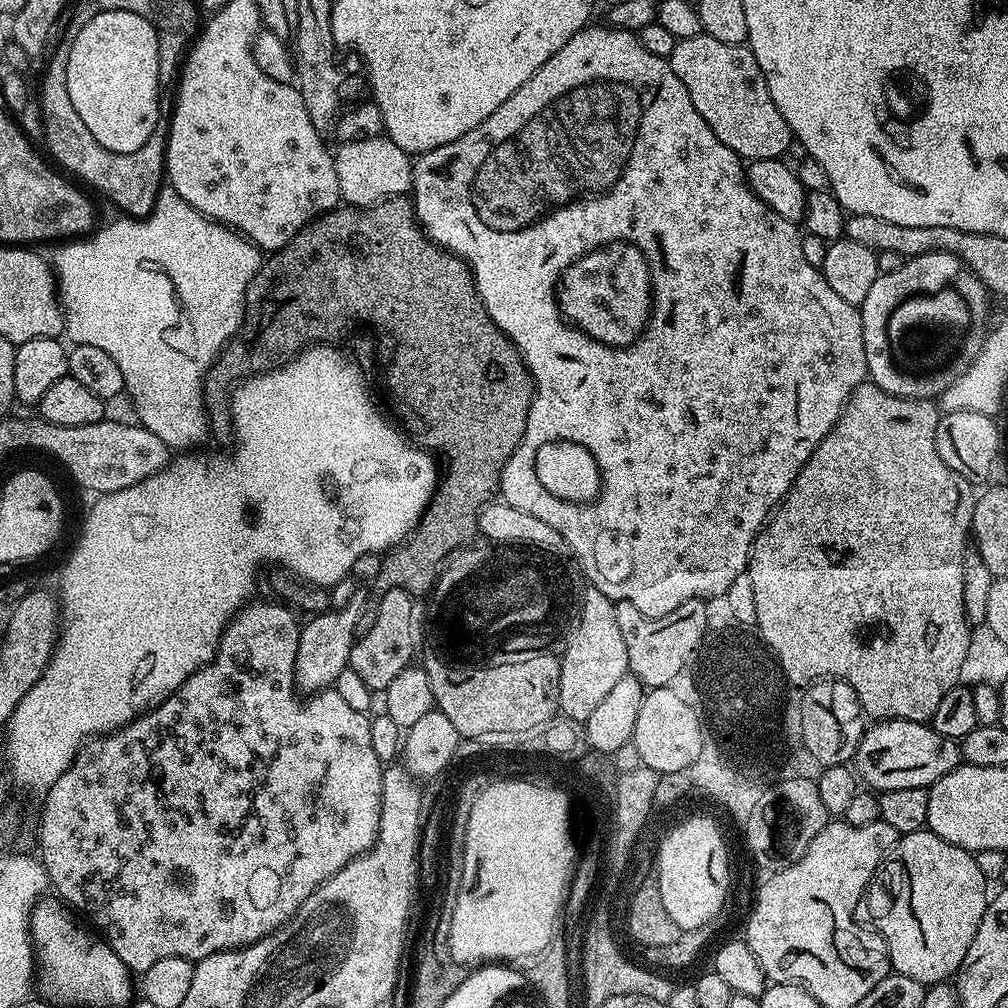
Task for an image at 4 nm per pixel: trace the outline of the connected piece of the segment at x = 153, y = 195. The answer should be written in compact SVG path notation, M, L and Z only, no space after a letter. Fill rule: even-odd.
M154 128L153 134L146 140L142 147L128 154L128 160L124 160L121 152L110 151L104 160L100 160L100 168L92 164L92 172L88 172L81 181L89 187L94 187L122 208L127 215L134 218L143 218L151 212L156 204L159 191L164 180L166 168L166 155L160 152L160 129ZM108 156L115 156L116 160L108 160Z

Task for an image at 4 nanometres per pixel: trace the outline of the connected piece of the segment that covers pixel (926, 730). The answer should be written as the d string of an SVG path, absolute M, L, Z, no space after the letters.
M882 720L865 731L856 748L854 768L859 779L877 793L907 788L932 787L940 776L950 774L962 763L959 743L945 740L927 723L918 720Z

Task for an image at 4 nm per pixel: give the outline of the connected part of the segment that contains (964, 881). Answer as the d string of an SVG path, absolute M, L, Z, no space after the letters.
M927 830L903 833L866 889L871 927L886 942L893 969L899 975L914 978L914 982L925 986L947 981L948 975L952 971L953 975L964 964L966 954L974 942L974 934L978 934L982 914L987 910L990 899L988 888L989 881L985 880L982 870L978 870L973 853Z

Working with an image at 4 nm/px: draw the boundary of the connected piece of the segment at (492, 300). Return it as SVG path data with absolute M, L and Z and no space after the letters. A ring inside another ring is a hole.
M585 26L585 28L583 28L583 30L581 30L581 32L579 32L579 33L578 33L578 34L574 34L574 38L570 38L570 42L566 42L566 46L562 46L562 50L558 50L558 51L557 51L557 52L556 52L556 53L554 53L554 54L553 54L553 55L552 55L552 57L550 57L550 58L549 58L549 60L547 60L547 62L546 62L546 63L545 63L545 64L543 64L543 66L541 66L541 68L539 68L539 70L537 70L537 71L536 71L536 72L535 72L535 73L534 73L534 74L530 74L530 78L526 78L526 82L522 82L522 86L518 86L518 90L514 90L514 94L510 94L510 98L506 98L506 102L502 102L502 106L498 106L498 110L494 110L494 114L490 114L490 118L486 118L486 122L482 122L482 123L481 123L481 124L479 124L479 125L478 125L478 126L474 126L474 130L470 130L470 131L469 131L469 132L467 132L467 133L466 133L466 134L462 134L462 138L454 138L454 142L446 142L446 146L438 146L438 147L437 147L437 148L435 148L435 149L434 149L434 150L430 150L430 151L429 151L429 152L422 152L422 153L419 153L419 155L417 155L417 156L416 156L416 157L415 157L415 160L414 160L414 163L413 163L413 166L412 166L412 187L411 187L411 189L410 189L410 199L411 199L411 202L412 202L412 207L413 207L413 208L415 208L415 209L416 209L416 222L417 222L417 225L419 225L419 227L420 227L420 228L421 228L421 229L423 229L423 231L424 231L424 232L425 232L425 233L426 233L426 235L427 235L427 237L428 237L428 239L429 239L429 240L431 240L431 241L432 241L432 243L433 243L433 244L437 244L437 246L439 246L439 247L440 247L440 248L443 248L443 249L444 249L444 251L446 251L446 252L451 252L451 253L452 253L452 255L453 255L453 256L459 256L459 257L460 257L460 259L461 259L461 260L463 260L463 261L464 261L464 262L465 262L465 264L466 264L466 265L468 265L468 267L469 267L469 271L470 271L470 272L471 272L471 273L472 273L472 279L473 279L473 280L475 280L475 282L476 282L476 292L477 292L477 294L478 294L478 295L480 295L480 301L482 301L482 303L483 303L483 304L484 304L484 305L485 305L485 306L486 306L486 310L487 310L487 311L488 311L488 313L489 313L489 314L490 314L490 318L491 318L491 319L492 319L492 320L493 320L493 321L494 321L494 322L495 322L495 323L496 323L496 324L497 324L497 325L498 325L498 327L500 327L500 330L501 330L501 332L503 332L503 333L504 333L504 335L505 335L505 336L507 336L507 337L508 337L508 339L509 339L509 340L518 340L518 298L520 298L520 296L523 296L523 295L527 295L527 296L532 296L532 298L536 298L536 302L542 302L542 304L544 304L544 314L554 314L554 316L561 316L561 317L562 317L562 318L563 318L563 319L564 319L564 320L565 320L565 321L566 321L566 322L567 322L567 323L570 323L570 324L571 324L571 325L574 325L574 326L575 326L575 325L576 325L576 323L577 323L577 322L578 322L578 319L581 319L581 320L584 320L584 316L579 316L579 314L580 314L580 312L568 312L568 304L580 304L580 308L588 308L588 316L592 316L592 320L596 320L596 312L600 312L600 316L608 316L608 320L612 320L612 314L615 314L615 316L618 316L618 317L620 317L620 319L624 319L624 320L626 320L626 322L628 322L628 320L630 320L630 318L632 318L632 316L634 316L634 312L632 312L632 310L628 310L628 308L626 308L626 304L620 304L620 300L604 300L604 301L602 301L602 302L600 302L600 301L598 301L598 300L597 300L597 298L596 298L596 296L588 296L588 292L584 292L584 288L568 288L568 283L566 283L566 282L565 282L565 281L563 281L563 280L562 280L562 281L561 281L561 282L560 282L560 283L559 283L559 286L558 286L558 287L557 287L557 284L558 284L558 281L559 281L559 278L560 278L560 277L561 277L561 274L562 274L562 273L563 273L563 270L564 270L564 269L566 269L566 268L567 268L567 267L568 267L568 266L569 266L569 265L570 265L570 264L572 264L572 263L573 263L573 261L575 261L575 262L577 262L577 263L583 263L583 262L584 262L584 260L588 260L588 252L591 252L591 251L592 251L592 250L593 250L593 249L595 249L595 248L598 248L598 247L603 247L603 246L604 246L604 245L605 245L605 244L611 244L611 243L613 243L613 242L638 242L638 244L639 244L639 247L640 247L640 248L641 248L641 249L644 249L644 250L649 250L649 249L648 249L648 248L652 248L652 247L654 247L654 246L655 246L655 245L656 245L656 244L657 244L657 242L670 242L670 250L668 250L668 249L666 249L666 248L664 248L664 249L662 249L662 250L661 250L661 252L660 252L660 254L661 254L661 256L662 256L662 257L664 257L664 262L663 262L663 264L662 264L662 268L660 268L660 269L658 269L658 270L657 270L657 269L655 269L655 272L654 272L654 276L655 276L655 279L656 279L656 280L657 280L657 281L660 281L660 280L664 280L664 285L662 285L662 286L661 286L661 288L658 288L658 293L657 293L657 294L656 294L656 295L655 295L655 298L654 298L654 300L655 300L655 304L654 304L654 305L653 305L653 307L652 307L652 315L651 315L651 316L649 316L649 317L648 317L648 322L647 322L647 325L646 325L646 328L647 328L647 330L646 330L646 331L645 331L645 332L644 332L644 333L643 333L643 335L641 335L641 336L640 336L640 337L639 337L639 338L636 338L636 339L633 339L633 340L632 340L632 341L631 341L631 344L633 344L633 346L644 346L644 348L662 348L662 346L664 346L664 352L670 352L670 364L658 364L658 368L660 368L660 370L658 370L658 388L656 388L656 390L654 390L654 392L652 392L652 390L646 390L646 382L642 382L642 384L644 384L644 388L640 388L640 384L638 384L638 382L634 382L634 384L632 384L632 386L626 386L626 384L624 384L624 380L626 380L626 382L628 382L628 378L630 378L630 376L638 376L638 374L632 374L632 372L630 372L630 370L626 370L626 372L624 372L624 374L622 374L622 372L620 372L620 374L618 374L618 372L616 372L616 374L610 374L610 376L608 376L608 384L604 384L604 386L606 386L606 388L614 388L614 390L610 390L610 392L608 392L608 390L600 390L600 388L598 388L598 390L596 390L596 388L586 388L586 390L584 390L584 392L550 392L550 384L548 384L548 376L538 376L538 378L532 378L532 382L533 382L533 385L534 385L534 395L533 395L533 397L532 397L532 405L531 405L531 406L530 406L530 410L529 410L529 411L528 411L528 421L527 421L527 422L526 422L526 430L525 430L525 431L524 431L524 433L523 433L523 434L522 434L522 438L521 438L521 439L520 439L520 445L518 445L518 447L517 447L517 448L516 448L516 449L515 449L515 450L514 450L514 454L513 454L513 455L512 455L512 456L511 456L511 457L510 457L510 459L509 459L509 460L508 460L508 461L507 461L507 462L506 462L506 466L505 466L505 467L504 467L504 472L503 472L503 474L502 474L502 475L501 475L501 476L500 476L500 486L499 486L499 489L498 489L498 492L499 492L499 495L500 495L500 496L501 496L501 497L502 497L502 500L503 500L503 503L505 503L505 504L508 504L508 505L509 505L509 506L510 506L510 507L514 507L514 508L517 508L517 509L518 509L518 510L520 510L520 511L525 511L525 512L526 512L526 514L528 514L528 515L532 515L532 516L533 516L533 517L534 517L534 518L536 518L536 519L541 519L541 520L542 520L542 522L546 522L546 525L548 525L548 526L550 526L550 527L553 527L553 528L554 528L554 530L556 530L556 531L557 531L557 532L558 532L558 534L560 534L560 535L561 535L561 537L562 537L562 539L564 539L564 541L565 541L565 543L566 543L566 544L567 544L567 546L568 546L568 549L569 549L569 551L570 551L570 552L571 552L571 555L572 555L572 556L573 556L573 557L574 557L574 560L575 560L575 563L576 563L576 564L577 564L577 565L578 565L578 568L579 568L579 571L580 571L580 572L581 572L581 573L582 573L582 576L583 576L583 572L584 572L584 576L585 576L585 578L586 578L586 579L588 579L588 581L587 581L587 583L588 583L588 584L589 584L589 585L591 585L591 587L594 587L594 588L597 588L597 589L598 589L598 590L602 590L602 594L606 594L606 595L607 595L607 596L608 596L608 597L610 597L610 598L611 598L611 599L612 599L612 600L613 600L613 602L615 602L615 601L617 601L617 600L625 600L625 601L626 601L626 602L630 602L630 606L634 606L634 610L638 610L638 611L639 611L639 612L641 612L641 613L642 613L642 615L643 615L643 616L649 616L649 617L650 617L650 618L662 618L662 614L670 614L670 613L671 613L671 612L673 612L673 611L674 611L674 610L678 610L678 606L682 606L682 602L686 602L686 601L687 601L687 600L694 600L694 599L697 599L697 598L709 598L709 597L708 597L708 596L716 596L716 598L720 598L720 597L723 597L723 595L724 595L724 593L725 593L725 592L727 592L727 591L728 591L728 587L729 587L729 586L730 586L730 582L734 582L734 578L738 578L738 574L742 574L742 573L743 573L743 572L745 572L745 571L746 571L746 569L747 569L747 567L748 567L748 558L749 558L749 556L751 556L751 554L752 554L752 543L753 543L753 542L754 542L754 541L755 541L755 540L756 540L756 536L757 536L757 535L758 535L758 533L759 533L759 532L760 532L760 530L761 530L761 528L763 528L763 527L764 527L764 525L765 525L765 524L767 524L767 523L768 523L768 521L769 521L769 519L770 519L770 517L771 517L771 515L772 515L772 513L773 513L773 511L774 511L774 509L775 509L775 508L776 508L776 507L777 507L777 505L779 505L779 503L780 503L780 501L781 501L781 500L783 500L783 499L784 499L784 497L785 497L785 496L787 496L787 494L788 494L788 491L790 491L790 489L791 489L791 488L792 488L792 484L793 484L793 482L795 482L795 480L796 480L796 476L797 476L797 475L798 475L798 474L799 474L799 472L801 472L801 470L802 470L802 469L803 469L803 468L804 468L804 463L805 463L805 462L806 462L806 461L807 461L807 460L808 460L808 459L809 459L809 458L810 458L810 457L811 457L811 456L812 456L812 455L813 455L813 454L814 454L814 450L815 450L815 449L816 449L816 448L817 448L817 446L819 446L819 444L820 444L820 443L821 443L821 442L822 442L822 438L826 438L826 434L827 434L827 433L828 433L828 432L829 432L829 430L830 430L830 429L831 429L831 428L832 428L832 427L833 427L833 426L834 426L834 425L835 425L835 424L836 424L836 423L837 423L837 422L839 422L839 420L840 420L840 415L841 415L841 414L842 414L842 413L843 413L843 412L844 412L844 407L845 407L845 406L847 406L847 404L848 404L848 400L849 400L849 398L850 398L850 397L851 397L851 396L852 396L852 393L853 393L853 392L855 392L855 391L856 391L856 389L857 389L857 388L859 388L859 387L860 387L860 385L861 385L861 384L863 384L863 383L865 383L865 380L866 380L866 377L867 377L867 376L868 376L868 375L869 375L869 371L868 371L868 363L867 363L867 362L866 362L866 346L865 346L865 345L864 345L864 339L863 339L863 338L862 338L862 318L861 318L861 317L860 317L860 310L859 310L859 307L857 307L857 305L854 305L854 304L851 304L851 303L850 303L850 302L846 302L846 298L841 298L841 296L840 296L840 295L838 295L838 294L834 294L834 290L830 290L830 286L829 286L829 285L828 285L828 283L827 283L827 282L826 282L826 278L825 278L825 277L824 277L824 273L823 273L823 271L821 271L821 269L820 269L820 268L819 268L819 267L817 267L817 265L816 265L816 268L815 268L815 266L814 266L814 265L812 265L812 264L811 264L811 262L810 262L810 261L808 261L808 256L807 256L807 254L806 254L806 253L804 253L804 244L803 244L803 242L802 242L802 241L800 241L800 236L801 236L801 237L802 237L802 232L801 232L801 229L800 229L800 228L799 228L799 227L797 227L797 225L796 225L796 224L795 224L795 223L793 223L793 221L791 221L791 220L787 220L787 219L786 219L786 218L782 218L782 214L778 214L778 213L777 213L777 212L775 212L775 211L774 211L774 210L770 210L770 206L766 206L766 205L765 205L765 204L763 204L763 202L761 202L761 200L760 200L760 199L759 199L759 198L758 198L758 197L757 197L757 196L755 196L755 194L753 194L753 193L752 193L752 190L751 190L751 188L749 188L749 186L748 186L748 181L747 181L747 179L746 179L746 168L745 168L745 165L744 165L744 164L743 164L743 163L742 163L742 161L741 161L741 159L740 159L740 157L738 157L738 156L736 156L736 155L735 155L735 154L734 154L734 150L730 150L730 146L726 146L726 145L725 145L725 144L724 144L724 143L722 143L722 142L721 142L721 140L720 140L720 139L719 139L719 138L718 138L718 134L714 134L714 133L713 133L713 132L712 132L712 131L711 131L711 130L710 130L710 126L709 126L709 125L708 125L708 124L707 124L707 123L706 123L706 121L704 121L704 120L703 120L703 119L702 119L702 117L701 117L701 116L700 116L700 115L699 115L699 114L698 114L698 110L697 110L697 109L696 109L696 107L695 107L695 106L694 106L694 105L692 105L692 103L691 103L691 102L690 102L690 100L684 100L684 104L680 104L680 112L670 112L670 111L668 111L668 116L672 116L672 120L680 120L680 116L684 116L684 132L656 132L656 120L664 120L664 124L660 124L660 128L668 128L668 116L656 116L656 112L650 112L650 106L652 106L652 102L656 102L656 104L660 104L660 99L663 99L663 100L664 100L664 101L665 101L665 102L664 102L664 104L668 104L668 100L669 100L669 99L670 99L670 98L669 98L669 96L664 96L664 97L663 97L663 96L656 96L656 95L655 95L655 94L653 94L653 96L648 96L648 91L649 91L649 89L648 89L648 88L644 88L644 84L640 84L640 80L620 80L620 76L607 76L607 72L608 72L608 36L620 36L620 34L621 34L621 32L622 32L622 31L623 31L623 30L624 30L624 29L623 29L623 28L613 28L613 27L611 27L611 26L602 26L602 27L601 27L601 28L592 28L592 27L593 27L593 26ZM648 112L650 112L650 140L646 140L646 142L644 142L644 140L642 140L642 142L640 142L640 136L644 136L644 116L648 116ZM555 284L556 284L556 287L557 287L557 292L558 292L558 300L557 300L557 303L555 303L555 300L554 300L554 298L553 298L553 297L552 297L552 292L553 292L553 290L554 290L554 286L555 286Z

